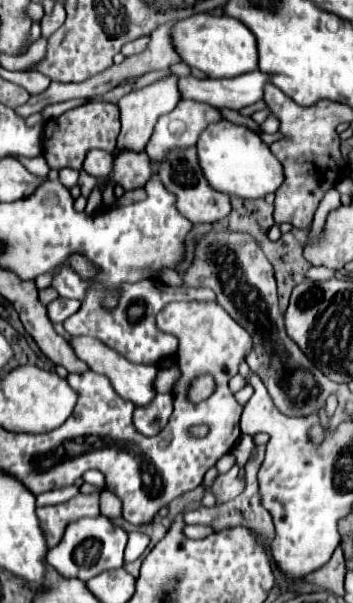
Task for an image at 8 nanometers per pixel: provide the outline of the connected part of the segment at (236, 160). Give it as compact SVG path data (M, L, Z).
M227 119L209 123L197 141L199 167L207 183L225 195L241 199L263 199L275 193L285 181L281 161L271 153L271 149L261 141L261 137L247 129L245 125L235 125Z

